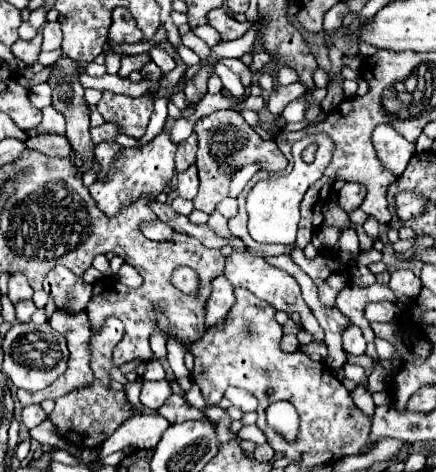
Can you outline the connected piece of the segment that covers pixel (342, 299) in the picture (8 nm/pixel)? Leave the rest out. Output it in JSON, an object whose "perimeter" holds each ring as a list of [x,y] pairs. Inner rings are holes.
{"perimeter":[[[353,282],[347,284],[345,290],[339,292],[337,296],[337,308],[347,316],[347,318],[353,318],[353,322],[361,328],[363,336],[367,342],[373,342],[375,340],[375,334],[369,326],[369,322],[365,320],[363,316],[363,310],[369,302],[379,302],[379,300],[391,300],[396,302],[397,298],[395,294],[391,292],[389,286],[383,286],[383,284],[373,284],[373,286],[367,286],[367,288],[359,288],[355,286]]]}

